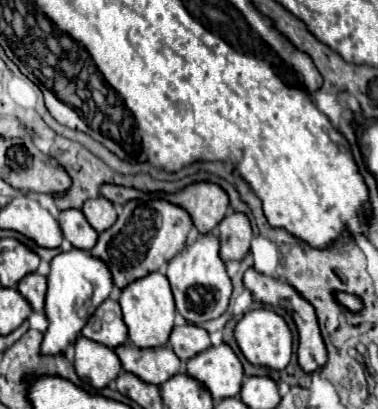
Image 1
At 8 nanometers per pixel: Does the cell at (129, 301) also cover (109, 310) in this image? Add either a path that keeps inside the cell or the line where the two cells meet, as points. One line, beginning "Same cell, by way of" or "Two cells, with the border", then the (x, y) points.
Two cells, with the border (116, 297), (116, 300), (120, 304), (123, 313), (124, 323), (128, 328), (129, 342)

